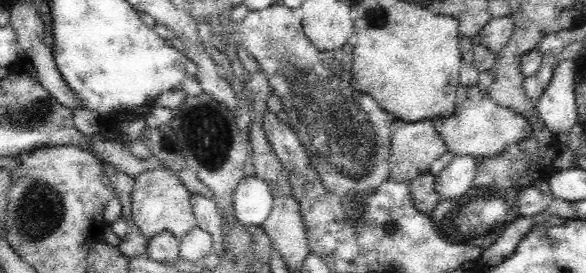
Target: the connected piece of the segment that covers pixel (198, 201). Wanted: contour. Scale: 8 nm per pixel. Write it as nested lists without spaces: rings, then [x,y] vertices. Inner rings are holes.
[[[194,194],[191,195],[191,205],[197,226],[211,235],[214,255],[222,255],[224,253],[223,221],[216,209],[215,200]]]

